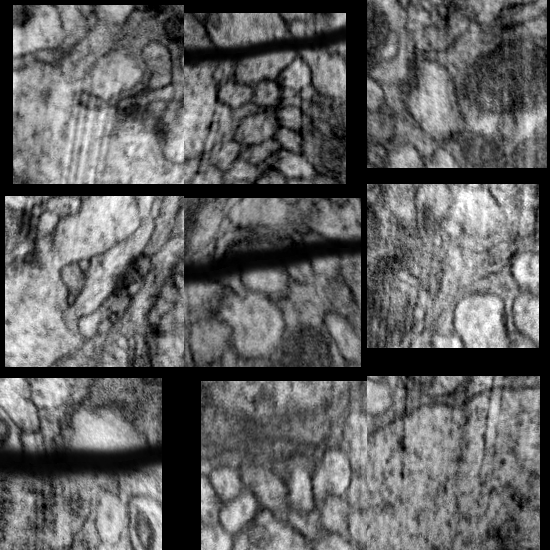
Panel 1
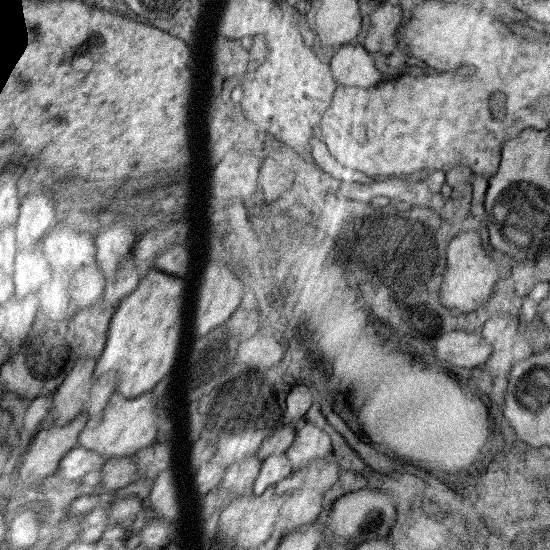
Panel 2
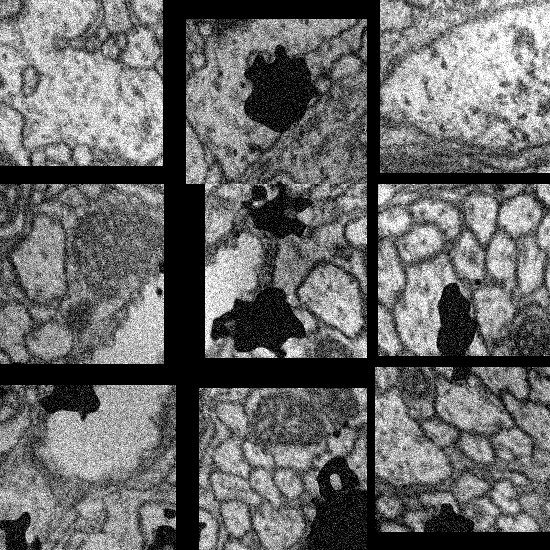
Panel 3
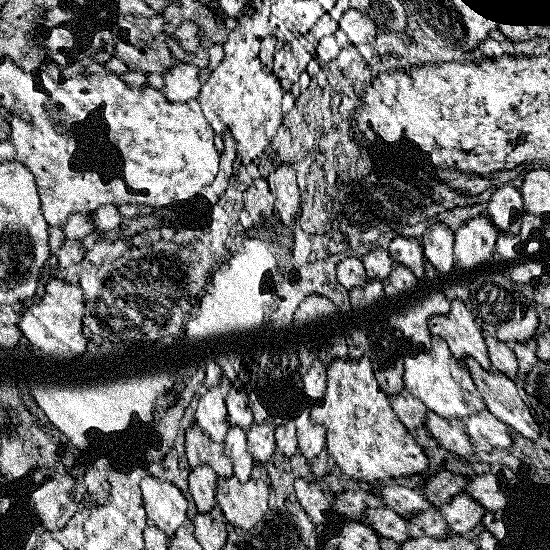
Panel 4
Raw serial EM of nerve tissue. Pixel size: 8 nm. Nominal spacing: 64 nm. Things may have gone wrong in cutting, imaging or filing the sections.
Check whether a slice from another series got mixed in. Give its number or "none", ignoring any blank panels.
none

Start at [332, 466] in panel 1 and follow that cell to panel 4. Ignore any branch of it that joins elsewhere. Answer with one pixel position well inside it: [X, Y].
[473, 240]

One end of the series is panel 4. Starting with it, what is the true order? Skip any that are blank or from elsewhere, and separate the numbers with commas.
4, 3, 2, 1

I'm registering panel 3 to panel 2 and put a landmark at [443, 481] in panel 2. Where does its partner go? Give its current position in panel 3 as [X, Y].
[94, 490]

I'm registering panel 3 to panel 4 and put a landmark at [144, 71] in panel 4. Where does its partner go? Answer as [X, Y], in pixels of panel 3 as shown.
[116, 33]

